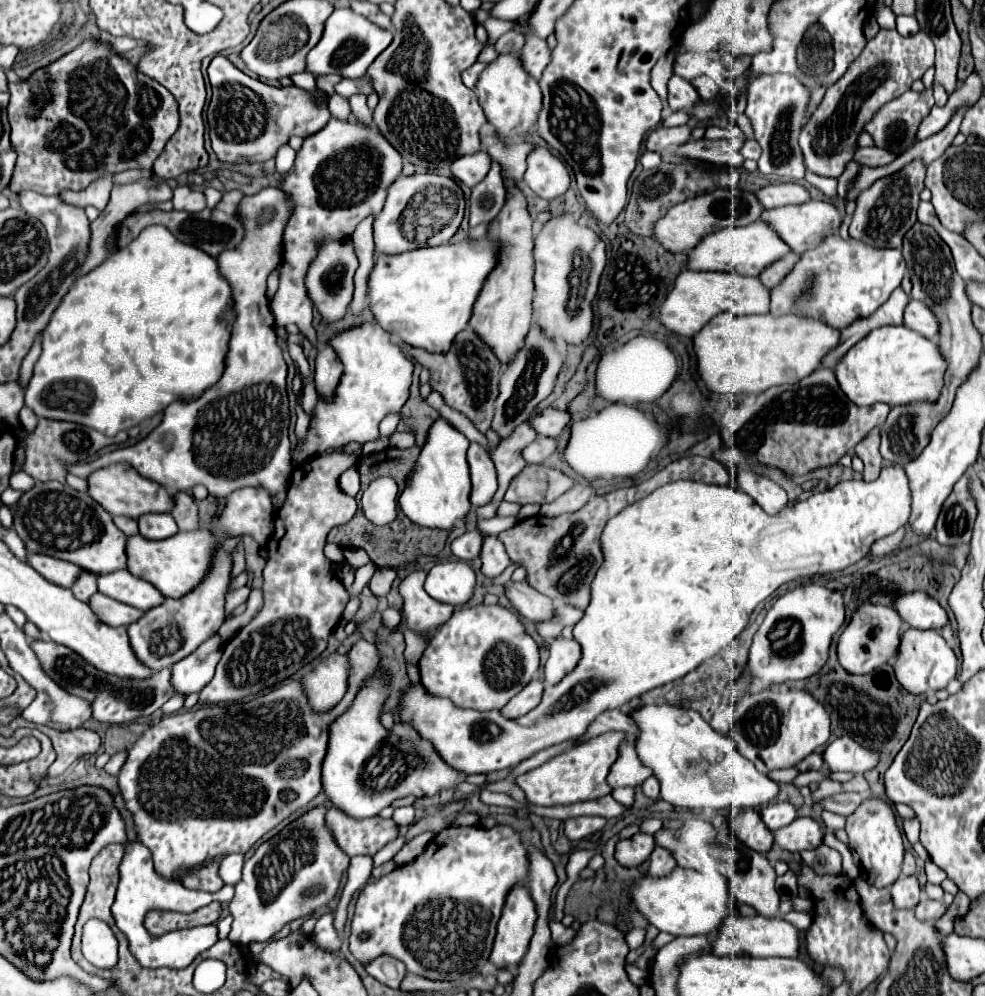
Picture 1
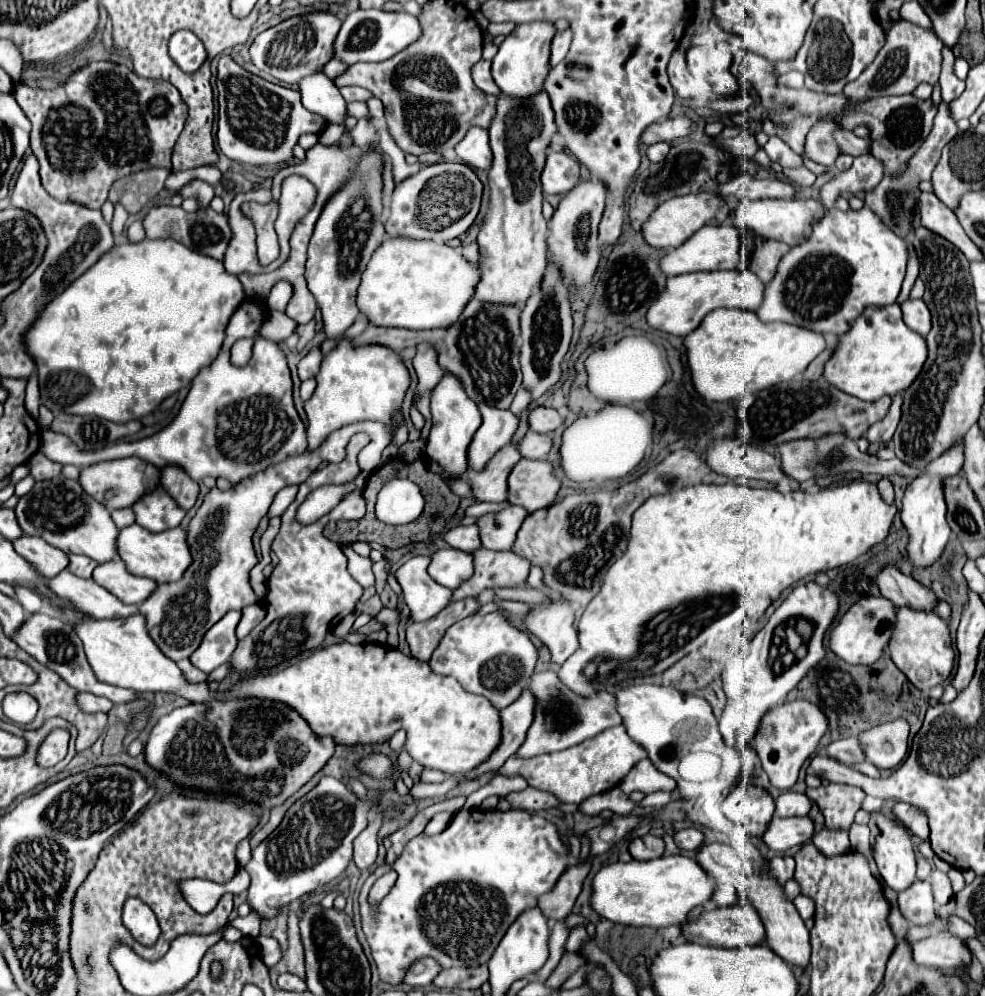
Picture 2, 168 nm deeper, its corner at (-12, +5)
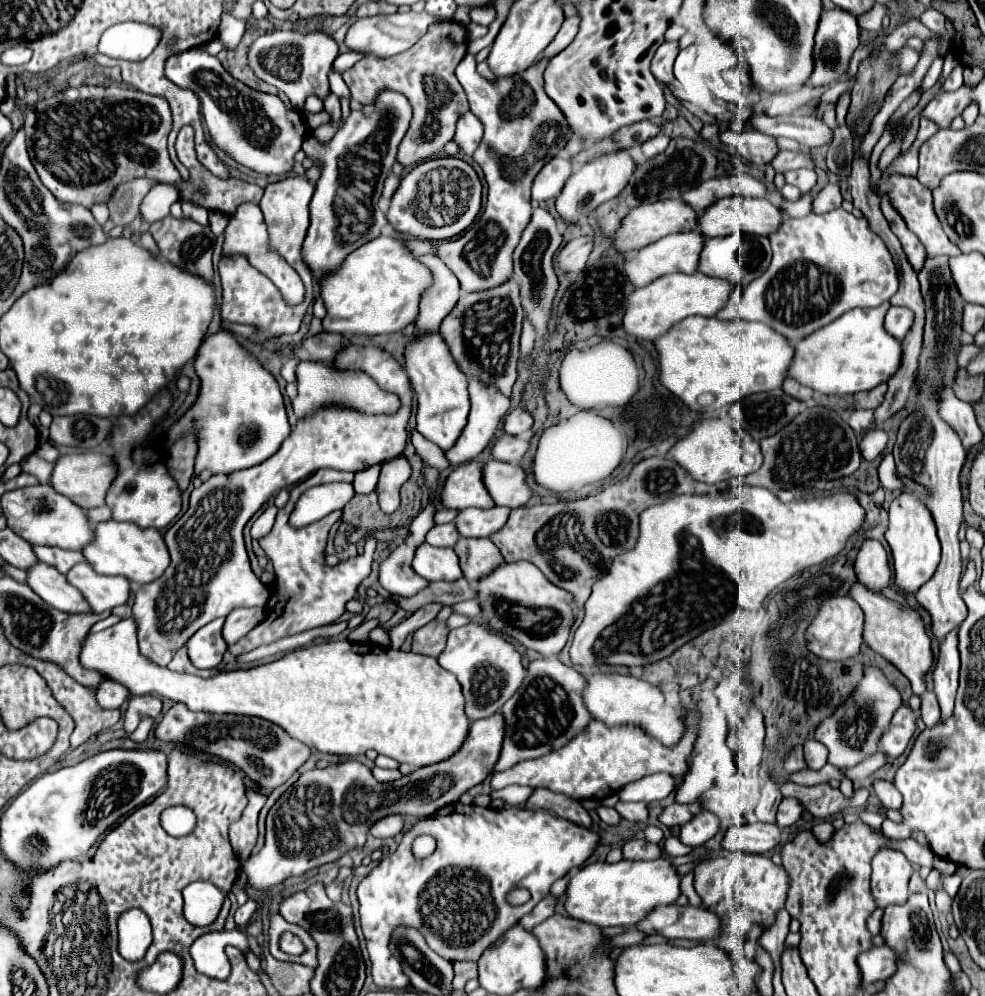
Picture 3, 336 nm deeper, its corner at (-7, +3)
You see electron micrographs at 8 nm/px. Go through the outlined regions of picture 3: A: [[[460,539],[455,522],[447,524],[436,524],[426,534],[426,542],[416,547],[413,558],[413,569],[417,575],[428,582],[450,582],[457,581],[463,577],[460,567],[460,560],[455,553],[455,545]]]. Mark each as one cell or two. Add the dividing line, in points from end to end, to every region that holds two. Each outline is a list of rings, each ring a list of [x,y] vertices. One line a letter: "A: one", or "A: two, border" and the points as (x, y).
A: two, border (426, 542), (432, 546), (453, 548)

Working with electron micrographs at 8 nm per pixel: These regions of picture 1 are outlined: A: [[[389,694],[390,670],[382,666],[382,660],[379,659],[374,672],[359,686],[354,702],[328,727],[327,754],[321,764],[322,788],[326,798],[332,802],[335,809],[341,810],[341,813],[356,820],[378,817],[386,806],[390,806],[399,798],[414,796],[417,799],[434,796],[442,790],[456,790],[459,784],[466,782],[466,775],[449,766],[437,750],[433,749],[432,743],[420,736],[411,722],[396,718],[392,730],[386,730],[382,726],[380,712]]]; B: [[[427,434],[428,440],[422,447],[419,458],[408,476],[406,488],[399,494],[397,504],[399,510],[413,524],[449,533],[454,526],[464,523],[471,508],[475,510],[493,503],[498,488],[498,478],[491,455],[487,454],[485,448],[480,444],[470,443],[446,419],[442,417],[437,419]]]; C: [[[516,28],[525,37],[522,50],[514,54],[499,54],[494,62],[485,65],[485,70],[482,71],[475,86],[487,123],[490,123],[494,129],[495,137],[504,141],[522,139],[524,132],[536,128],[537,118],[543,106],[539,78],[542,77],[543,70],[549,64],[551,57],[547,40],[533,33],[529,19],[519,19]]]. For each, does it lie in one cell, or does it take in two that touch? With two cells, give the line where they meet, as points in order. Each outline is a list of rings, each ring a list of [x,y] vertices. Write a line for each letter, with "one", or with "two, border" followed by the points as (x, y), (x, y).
A: one
B: two, border (471, 443), (466, 450), (466, 461), (471, 483), (469, 501), (472, 507)
C: two, border (518, 53), (517, 58), (521, 65), (538, 80)

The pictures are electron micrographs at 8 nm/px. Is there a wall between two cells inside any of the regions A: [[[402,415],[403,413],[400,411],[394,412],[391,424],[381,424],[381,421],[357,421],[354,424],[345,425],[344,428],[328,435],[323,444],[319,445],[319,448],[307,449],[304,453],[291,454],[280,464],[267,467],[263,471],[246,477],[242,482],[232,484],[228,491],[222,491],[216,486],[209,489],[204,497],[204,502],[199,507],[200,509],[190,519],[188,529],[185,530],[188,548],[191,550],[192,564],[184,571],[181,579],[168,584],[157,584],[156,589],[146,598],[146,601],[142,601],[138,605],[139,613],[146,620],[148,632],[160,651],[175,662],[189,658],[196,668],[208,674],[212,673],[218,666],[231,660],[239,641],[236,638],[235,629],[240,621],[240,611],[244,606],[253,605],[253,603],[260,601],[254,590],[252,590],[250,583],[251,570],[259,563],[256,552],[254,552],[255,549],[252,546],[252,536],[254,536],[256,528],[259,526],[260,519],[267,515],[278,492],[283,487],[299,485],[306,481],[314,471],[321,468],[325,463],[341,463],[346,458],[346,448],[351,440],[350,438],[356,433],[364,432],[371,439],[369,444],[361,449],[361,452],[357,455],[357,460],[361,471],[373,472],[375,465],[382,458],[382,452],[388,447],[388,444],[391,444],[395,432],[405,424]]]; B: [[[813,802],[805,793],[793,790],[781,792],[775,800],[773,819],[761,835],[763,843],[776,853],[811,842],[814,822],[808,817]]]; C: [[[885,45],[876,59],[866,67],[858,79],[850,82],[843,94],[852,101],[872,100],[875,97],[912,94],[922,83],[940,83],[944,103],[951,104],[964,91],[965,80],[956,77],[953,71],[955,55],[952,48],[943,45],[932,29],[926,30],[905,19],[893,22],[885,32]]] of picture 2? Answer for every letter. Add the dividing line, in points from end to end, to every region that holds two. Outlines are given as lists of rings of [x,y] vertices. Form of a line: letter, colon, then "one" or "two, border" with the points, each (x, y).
A: two, border (239, 611), (236, 609), (228, 610), (203, 635), (197, 647), (188, 657)
B: two, border (773, 816), (790, 816), (807, 816)
C: two, border (945, 46), (942, 49), (939, 82)

